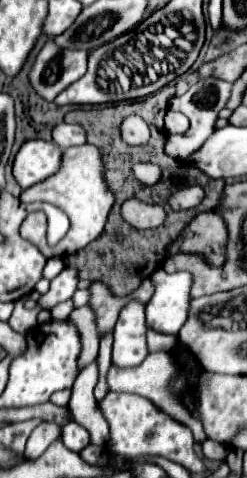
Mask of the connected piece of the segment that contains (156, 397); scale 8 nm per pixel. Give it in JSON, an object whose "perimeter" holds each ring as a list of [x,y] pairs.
{"perimeter":[[[149,353],[148,357],[146,357],[140,365],[128,369],[128,385],[120,387],[120,393],[138,393],[140,397],[150,399],[158,409],[162,409],[162,411],[164,411],[166,415],[170,415],[174,421],[180,421],[182,425],[190,427],[192,433],[194,433],[194,439],[196,439],[198,443],[202,443],[202,441],[206,441],[206,435],[204,435],[202,423],[196,421],[196,419],[192,419],[190,413],[188,413],[188,409],[186,409],[186,407],[184,407],[184,405],[182,405],[182,403],[170,393],[169,383],[174,379],[177,373],[178,365],[176,365],[176,361],[170,353]]]}

